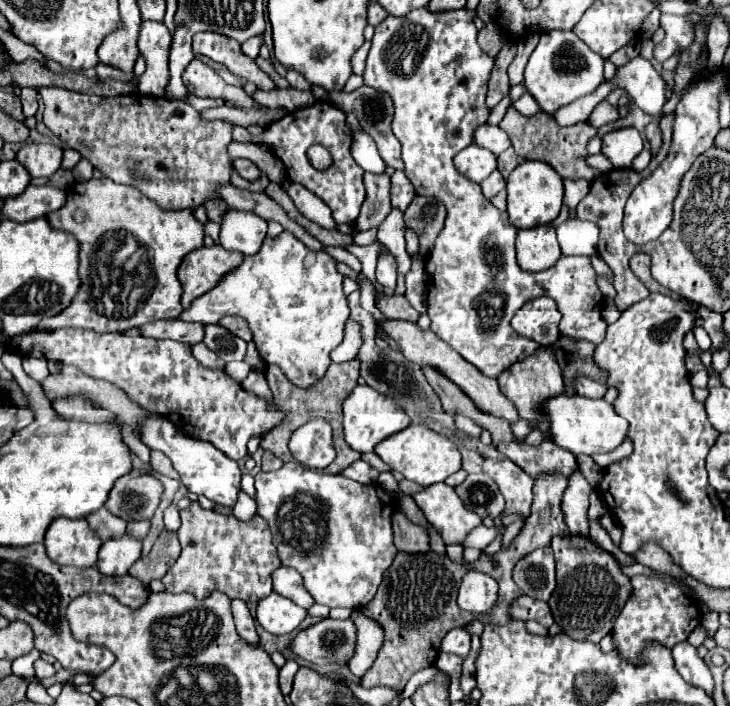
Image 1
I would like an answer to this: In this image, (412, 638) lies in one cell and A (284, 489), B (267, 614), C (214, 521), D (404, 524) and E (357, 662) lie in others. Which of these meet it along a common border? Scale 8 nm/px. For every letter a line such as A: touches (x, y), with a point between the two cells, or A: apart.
A: touches (381, 580)
B: apart
C: apart
D: touches (414, 553)
E: touches (383, 640)

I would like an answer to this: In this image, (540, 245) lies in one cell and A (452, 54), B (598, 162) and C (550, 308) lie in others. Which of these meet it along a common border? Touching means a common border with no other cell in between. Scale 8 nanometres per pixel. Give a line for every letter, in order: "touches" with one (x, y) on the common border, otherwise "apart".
A: touches (524, 269)
B: apart
C: apart

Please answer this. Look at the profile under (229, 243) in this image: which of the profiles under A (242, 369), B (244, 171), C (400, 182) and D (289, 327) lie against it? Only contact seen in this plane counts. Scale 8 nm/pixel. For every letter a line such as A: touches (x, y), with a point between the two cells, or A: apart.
A: apart
B: apart
C: apart
D: touches (259, 248)

